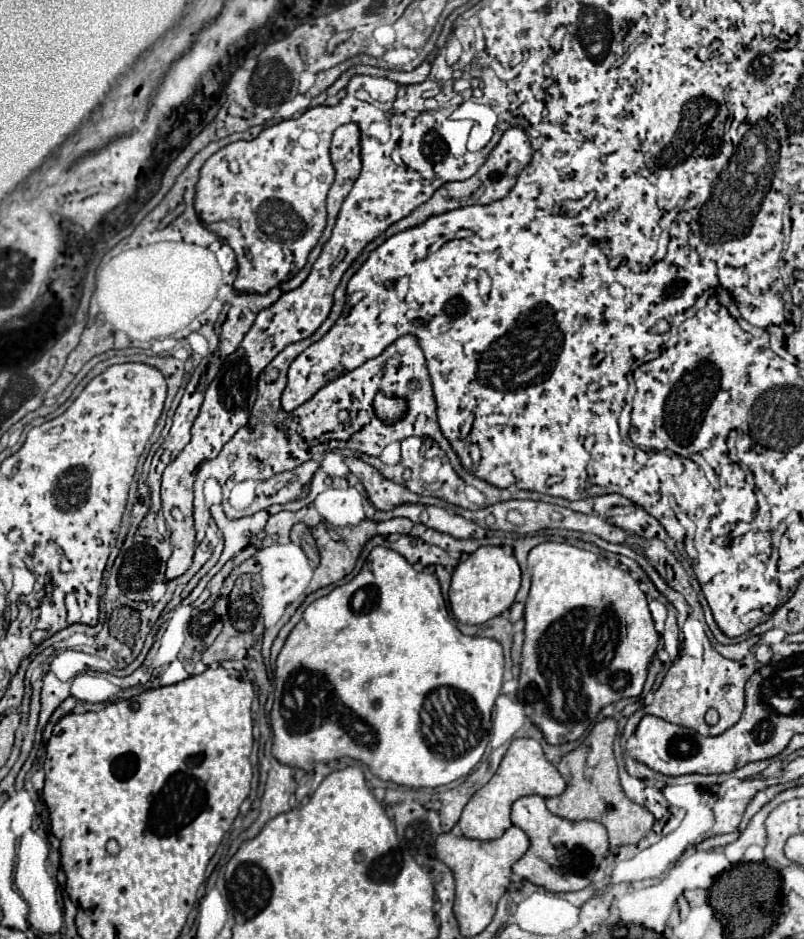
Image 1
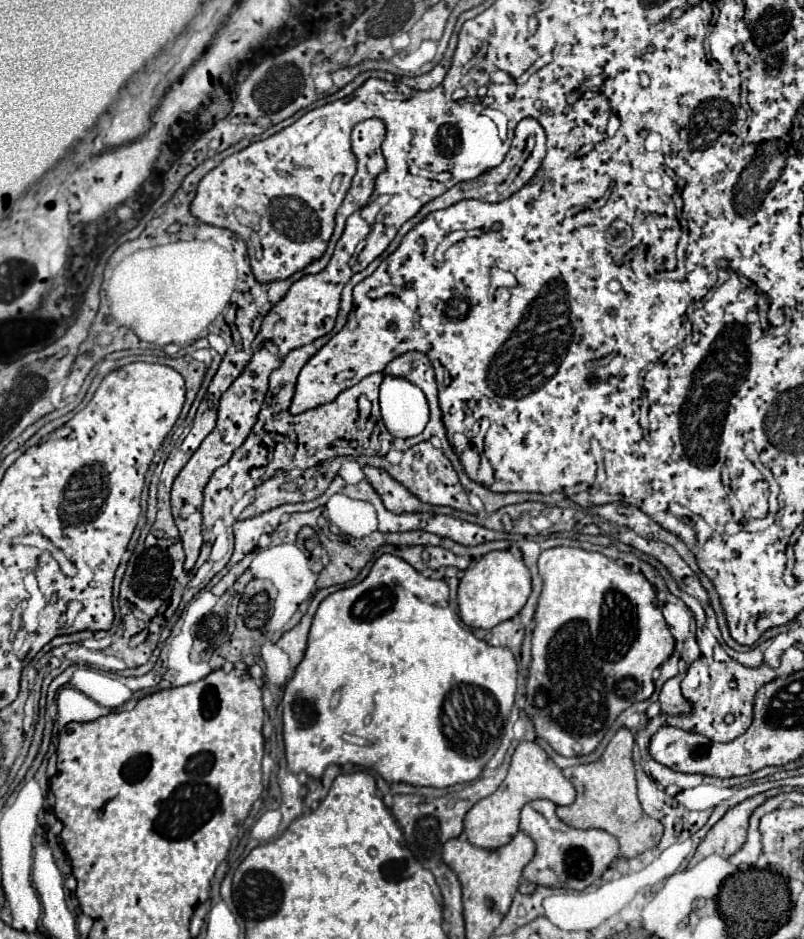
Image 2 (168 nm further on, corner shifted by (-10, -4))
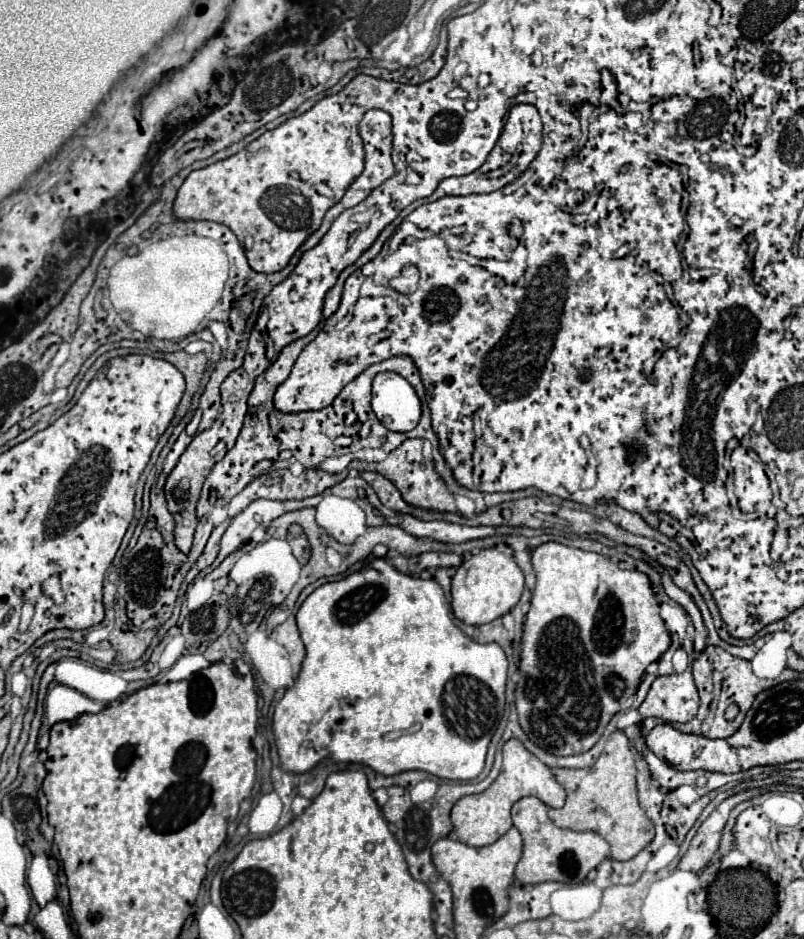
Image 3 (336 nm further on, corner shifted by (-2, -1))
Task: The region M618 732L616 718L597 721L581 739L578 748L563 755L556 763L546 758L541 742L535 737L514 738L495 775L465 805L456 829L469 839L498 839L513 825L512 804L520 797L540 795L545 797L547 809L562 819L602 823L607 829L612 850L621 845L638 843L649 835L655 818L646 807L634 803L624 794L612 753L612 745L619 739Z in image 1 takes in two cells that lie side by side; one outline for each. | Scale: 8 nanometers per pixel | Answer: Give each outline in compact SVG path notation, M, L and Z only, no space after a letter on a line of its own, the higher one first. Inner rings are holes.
M616 718L597 721L581 739L577 749L556 761L557 769L566 783L566 790L556 797L545 798L547 809L562 819L602 823L607 829L612 850L621 845L638 843L649 835L655 823L654 815L646 807L628 799L621 787L617 762L612 753L612 745L619 739L618 732Z
M535 737L514 738L505 754L495 775L474 793L462 811L456 829L464 837L479 841L498 839L513 825L511 808L517 799L528 795L556 797L566 790L566 783L556 763L546 758L541 742Z

